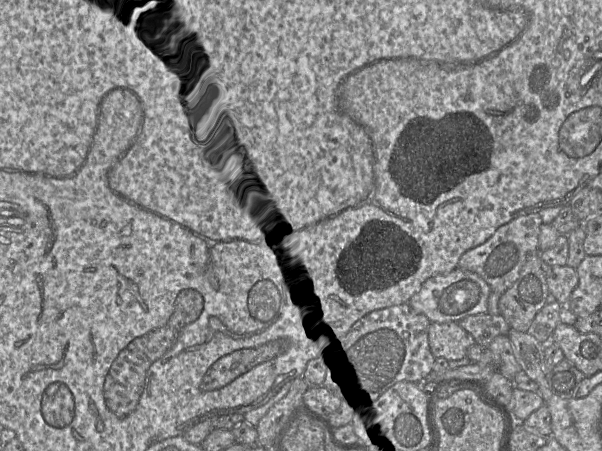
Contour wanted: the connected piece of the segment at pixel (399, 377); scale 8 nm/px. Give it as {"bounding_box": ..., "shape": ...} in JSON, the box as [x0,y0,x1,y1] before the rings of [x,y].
{"bounding_box":[322,303,435,406],"shape":[[[408,303],[372,311],[358,320],[342,340],[326,354],[326,369],[322,385],[339,400],[359,406],[375,400],[400,381],[424,382],[430,377],[435,357],[428,339],[430,320]]]}

